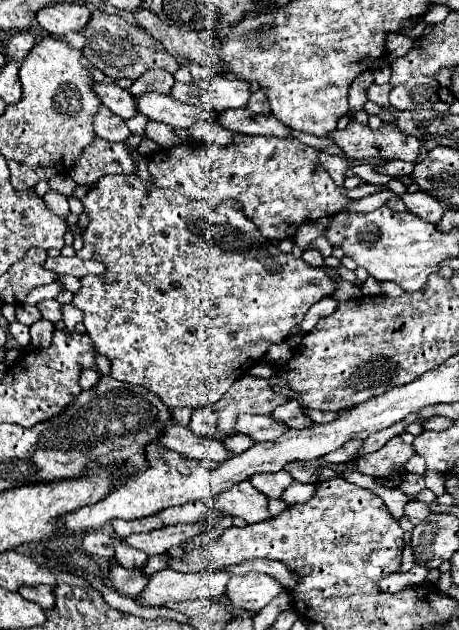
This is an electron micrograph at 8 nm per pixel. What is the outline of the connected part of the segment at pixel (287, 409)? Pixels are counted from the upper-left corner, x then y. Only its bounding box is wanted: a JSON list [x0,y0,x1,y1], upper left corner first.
[272,402,312,428]

